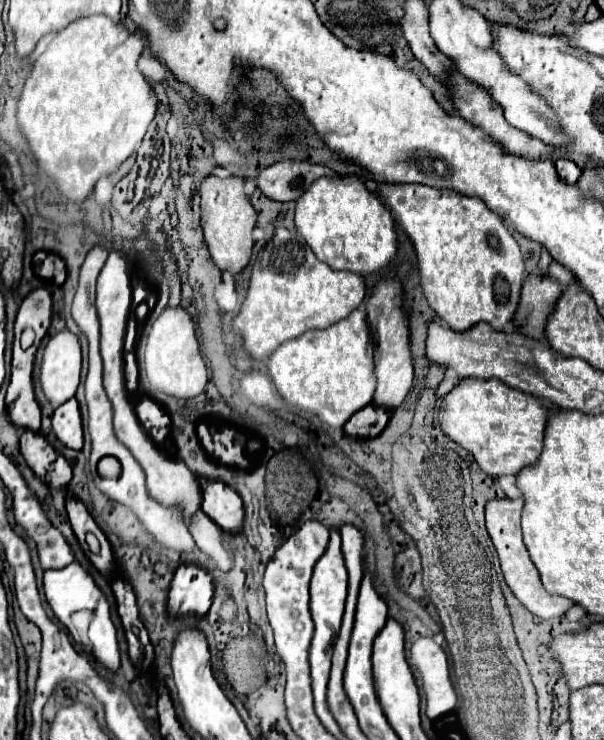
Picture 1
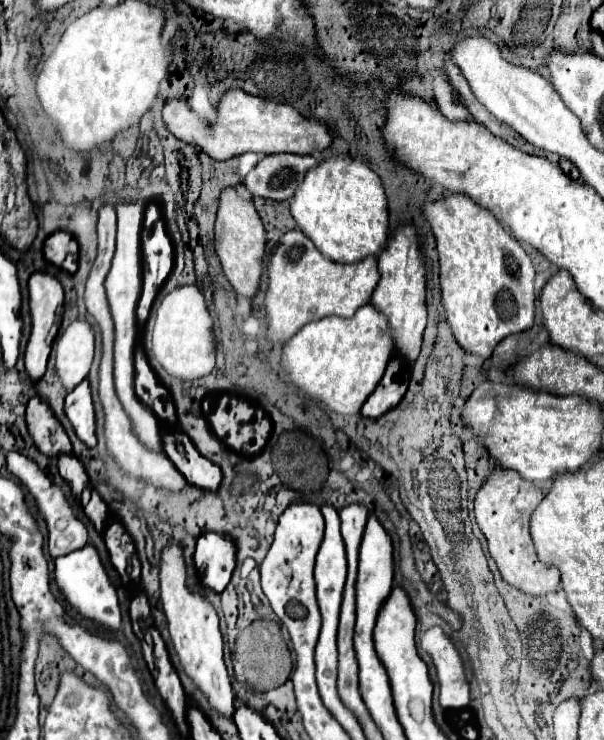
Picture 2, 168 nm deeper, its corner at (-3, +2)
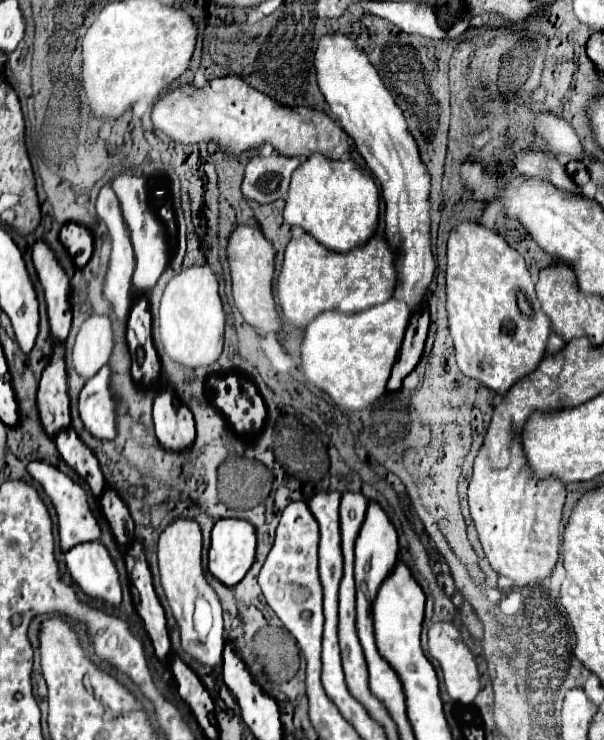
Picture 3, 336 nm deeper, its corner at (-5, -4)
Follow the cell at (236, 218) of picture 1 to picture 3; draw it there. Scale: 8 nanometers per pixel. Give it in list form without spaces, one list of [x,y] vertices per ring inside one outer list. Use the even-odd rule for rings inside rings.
[[[237,225],[229,239],[227,259],[229,259],[229,267],[231,267],[235,307],[241,311],[243,319],[257,331],[281,333],[281,319],[277,315],[275,299],[273,299],[273,273],[275,273],[273,245],[263,237],[259,227]]]

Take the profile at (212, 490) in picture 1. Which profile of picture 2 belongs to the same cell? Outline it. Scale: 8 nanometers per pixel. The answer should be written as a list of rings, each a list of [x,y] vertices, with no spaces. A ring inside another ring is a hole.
[[[163,431],[163,445],[165,445],[163,447],[165,455],[185,475],[189,485],[209,493],[215,493],[221,489],[223,485],[221,469],[215,463],[201,457],[187,435]]]

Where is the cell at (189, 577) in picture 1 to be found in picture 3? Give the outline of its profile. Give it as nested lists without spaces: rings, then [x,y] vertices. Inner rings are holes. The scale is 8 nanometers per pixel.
[[[219,519],[211,531],[209,571],[223,585],[237,585],[255,561],[255,527],[243,519]]]

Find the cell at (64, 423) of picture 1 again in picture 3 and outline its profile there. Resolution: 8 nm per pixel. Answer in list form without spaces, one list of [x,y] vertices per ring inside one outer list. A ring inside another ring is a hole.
[[[105,365],[89,379],[79,395],[79,415],[97,439],[117,435],[117,399],[111,391],[111,367]]]

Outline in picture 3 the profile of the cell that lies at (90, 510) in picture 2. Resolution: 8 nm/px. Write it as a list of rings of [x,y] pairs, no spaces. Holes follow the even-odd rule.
[[[73,427],[63,429],[63,433],[59,433],[59,437],[55,437],[57,449],[61,453],[61,457],[65,459],[65,463],[77,471],[91,487],[91,493],[95,497],[99,497],[105,489],[105,479],[103,479],[103,471],[99,467],[97,457],[93,455],[93,451],[79,439],[79,435],[75,433]]]

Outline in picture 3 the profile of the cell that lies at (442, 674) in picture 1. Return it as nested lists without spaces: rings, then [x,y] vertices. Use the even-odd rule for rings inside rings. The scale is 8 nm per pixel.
[[[439,621],[429,627],[429,653],[439,661],[447,693],[453,701],[459,701],[463,705],[471,705],[473,699],[479,693],[479,673],[477,673],[477,661],[471,649],[461,639],[459,627],[455,627],[451,621]]]

